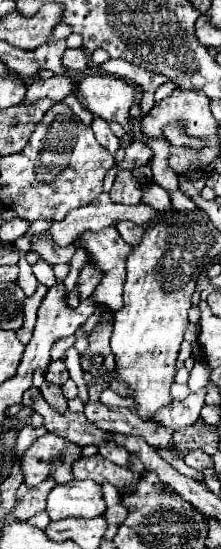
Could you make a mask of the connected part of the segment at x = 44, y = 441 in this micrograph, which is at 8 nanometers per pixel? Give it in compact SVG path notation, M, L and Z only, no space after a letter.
M45 434L37 438L21 458L21 470L27 486L37 486L49 474L57 480L57 484L65 484L71 480L71 462L81 456L81 446L71 444L69 440Z

